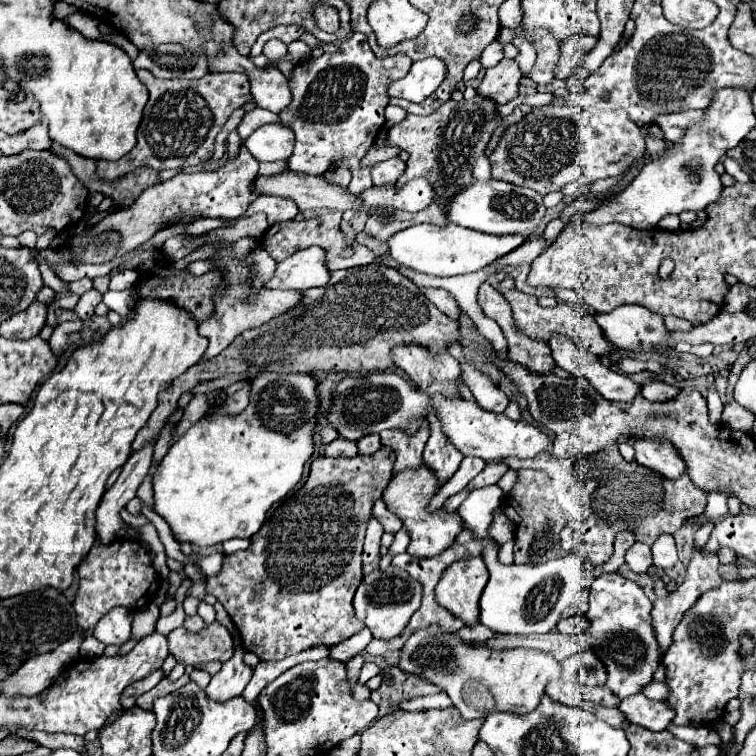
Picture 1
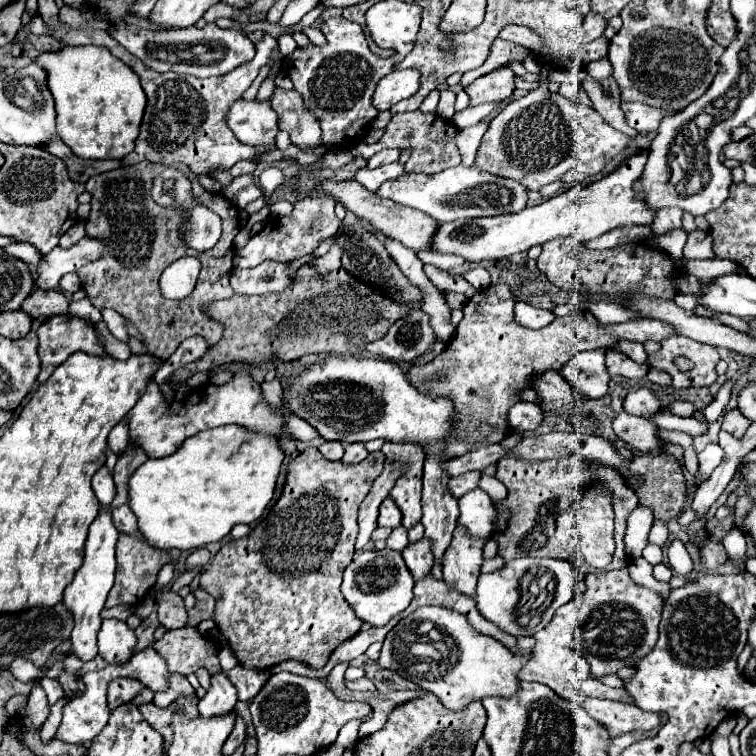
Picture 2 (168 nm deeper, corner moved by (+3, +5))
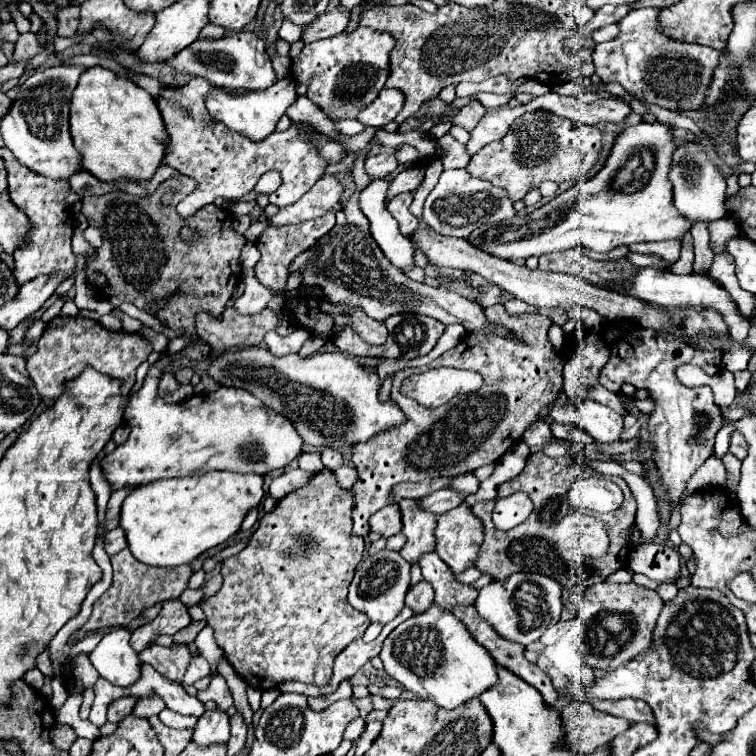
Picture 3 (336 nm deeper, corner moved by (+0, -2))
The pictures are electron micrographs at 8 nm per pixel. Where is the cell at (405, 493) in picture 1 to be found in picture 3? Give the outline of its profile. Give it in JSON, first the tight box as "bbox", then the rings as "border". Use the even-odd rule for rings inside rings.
{"bbox":[405,581,433,615],"border":[[[421,581],[415,587],[411,587],[405,597],[405,605],[413,611],[413,615],[425,613],[431,607],[431,603],[433,603],[433,591],[427,581]]]}

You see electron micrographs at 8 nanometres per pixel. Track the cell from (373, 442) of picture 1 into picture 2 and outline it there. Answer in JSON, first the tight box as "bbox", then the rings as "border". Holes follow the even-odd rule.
{"bbox":[342,444,368,464],"border":[[[346,444],[346,452],[344,452],[342,460],[344,460],[346,464],[358,464],[358,462],[362,462],[366,456],[368,456],[368,450],[366,450],[364,444]]]}

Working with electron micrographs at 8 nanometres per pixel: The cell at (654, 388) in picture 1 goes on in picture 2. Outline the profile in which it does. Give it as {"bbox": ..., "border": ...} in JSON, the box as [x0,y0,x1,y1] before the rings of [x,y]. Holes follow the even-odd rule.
{"bbox":[624,388,660,416],"border":[[[650,388],[632,390],[624,398],[624,410],[634,416],[648,416],[660,410],[660,396]]]}

